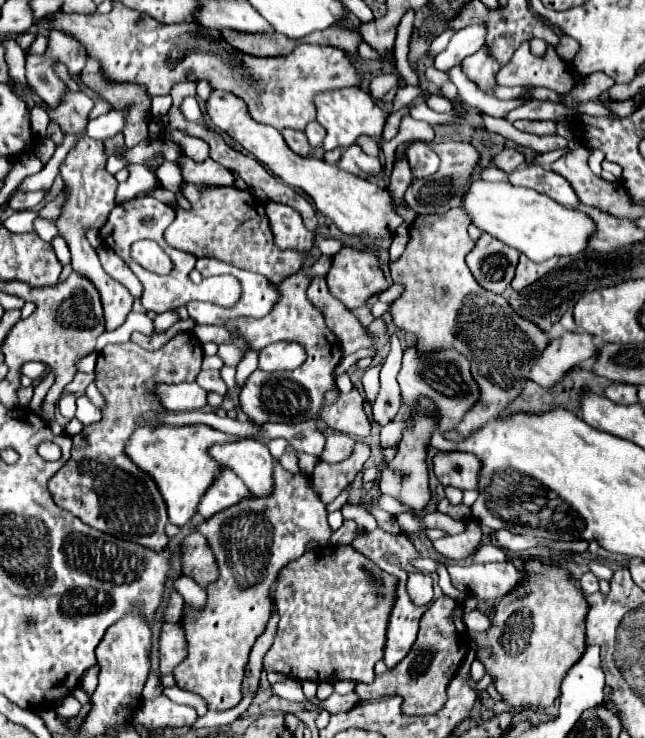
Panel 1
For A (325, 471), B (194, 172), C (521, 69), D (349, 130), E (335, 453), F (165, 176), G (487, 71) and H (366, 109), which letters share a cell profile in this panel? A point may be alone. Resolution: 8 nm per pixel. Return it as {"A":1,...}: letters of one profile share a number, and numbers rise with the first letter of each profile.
{"A":1,"B":2,"C":3,"D":4,"E":5,"F":6,"G":7,"H":4}

